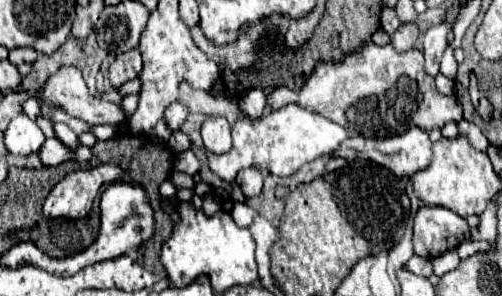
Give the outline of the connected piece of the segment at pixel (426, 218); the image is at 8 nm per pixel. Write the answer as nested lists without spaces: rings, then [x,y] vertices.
[[[422,205],[414,217],[414,253],[420,255],[420,257],[438,257],[442,255],[444,251],[450,251],[450,249],[456,249],[456,245],[460,243],[462,235],[468,231],[468,223],[454,211],[446,209],[446,207],[428,207],[428,205]]]

